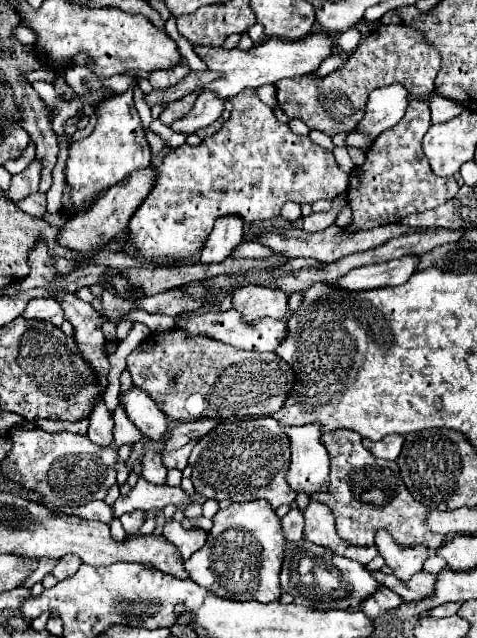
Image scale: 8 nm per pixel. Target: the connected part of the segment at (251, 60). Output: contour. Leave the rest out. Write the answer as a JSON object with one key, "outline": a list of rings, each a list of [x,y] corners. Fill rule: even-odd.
{"outline":[[[313,33],[299,41],[285,41],[285,39],[265,39],[263,43],[255,45],[249,53],[241,49],[223,49],[223,47],[193,47],[193,51],[205,61],[207,71],[221,73],[219,79],[207,83],[203,91],[211,91],[221,99],[231,99],[243,89],[257,89],[267,83],[275,83],[285,77],[299,77],[317,71],[319,63],[333,53],[333,39],[325,33]]]}

